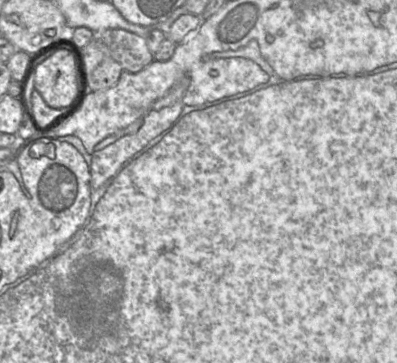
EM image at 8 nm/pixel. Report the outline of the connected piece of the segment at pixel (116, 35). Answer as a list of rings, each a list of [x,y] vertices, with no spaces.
[[[124,29],[94,32],[90,42],[81,48],[89,93],[113,87],[124,72],[137,73],[154,61],[145,38]]]

